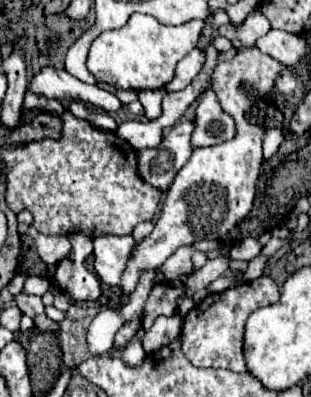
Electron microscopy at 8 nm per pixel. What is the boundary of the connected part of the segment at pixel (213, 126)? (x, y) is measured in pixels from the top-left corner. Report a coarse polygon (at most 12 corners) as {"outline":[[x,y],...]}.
{"outline":[[212,89],[194,115],[192,147],[218,145],[236,135]]}

